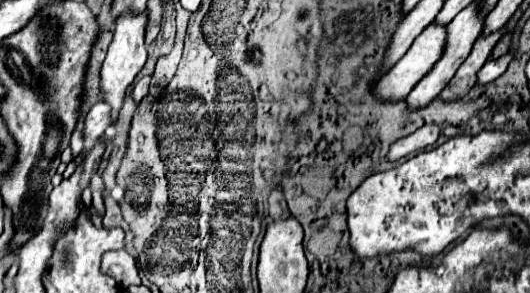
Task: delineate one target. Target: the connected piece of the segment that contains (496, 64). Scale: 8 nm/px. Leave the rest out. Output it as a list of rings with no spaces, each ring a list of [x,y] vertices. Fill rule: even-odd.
[[[506,53],[506,55],[502,55],[500,59],[490,59],[490,61],[486,63],[486,67],[482,67],[482,69],[480,69],[478,83],[482,83],[482,85],[484,85],[484,83],[490,83],[490,81],[498,79],[498,77],[508,69],[508,65],[510,65],[512,57],[514,57],[514,53]]]

